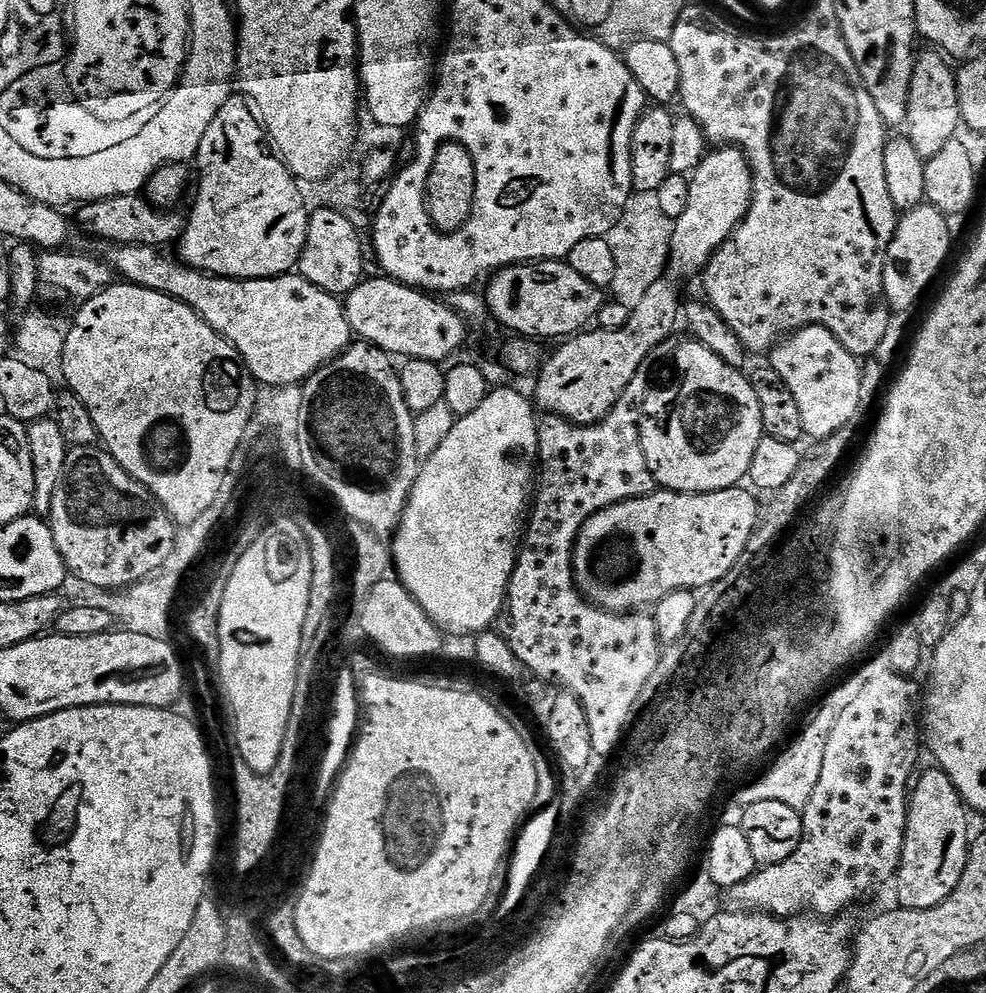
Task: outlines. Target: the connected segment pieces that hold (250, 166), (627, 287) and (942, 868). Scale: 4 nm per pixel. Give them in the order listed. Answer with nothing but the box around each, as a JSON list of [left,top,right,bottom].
[[178,94,310,280],[607,194,675,309],[894,766,969,910]]

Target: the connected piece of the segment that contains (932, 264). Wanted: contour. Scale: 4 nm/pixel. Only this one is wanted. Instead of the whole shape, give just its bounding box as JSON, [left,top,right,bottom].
[884,202,952,312]

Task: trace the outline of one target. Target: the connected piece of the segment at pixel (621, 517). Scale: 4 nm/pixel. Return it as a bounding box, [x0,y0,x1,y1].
[572,486,761,612]

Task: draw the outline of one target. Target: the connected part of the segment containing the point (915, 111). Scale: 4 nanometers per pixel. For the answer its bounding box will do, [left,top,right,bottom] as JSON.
[906,51,962,161]

